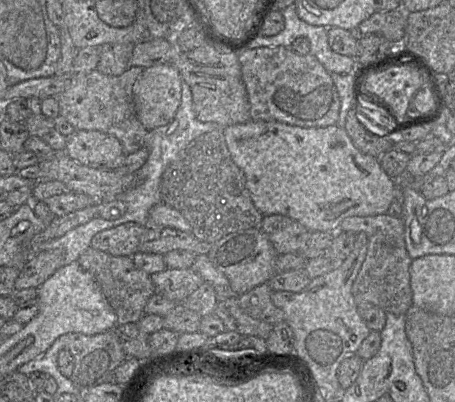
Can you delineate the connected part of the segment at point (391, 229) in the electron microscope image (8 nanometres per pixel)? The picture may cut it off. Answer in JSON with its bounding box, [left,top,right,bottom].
[339,214,413,315]

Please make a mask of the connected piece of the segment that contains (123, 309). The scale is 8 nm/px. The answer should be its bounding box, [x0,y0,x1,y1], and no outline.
[77,247,155,325]

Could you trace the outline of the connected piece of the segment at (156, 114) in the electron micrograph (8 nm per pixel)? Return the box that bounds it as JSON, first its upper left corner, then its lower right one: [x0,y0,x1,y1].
[133,64,182,131]

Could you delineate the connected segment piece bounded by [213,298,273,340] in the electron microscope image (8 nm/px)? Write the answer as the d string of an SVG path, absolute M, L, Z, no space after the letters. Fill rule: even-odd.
M237 298L218 301L213 314L222 320L227 330L241 335L251 335L266 340L273 329L272 324L246 314L239 307Z

